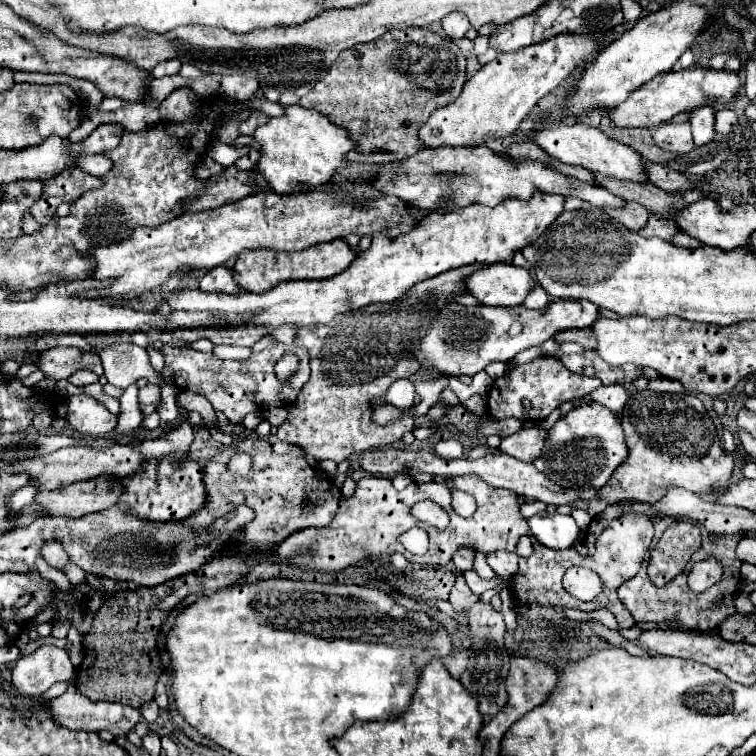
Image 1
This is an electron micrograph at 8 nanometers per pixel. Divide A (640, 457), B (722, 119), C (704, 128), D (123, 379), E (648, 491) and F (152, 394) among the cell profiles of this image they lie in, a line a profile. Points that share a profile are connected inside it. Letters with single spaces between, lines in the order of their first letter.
A E
B
C
D
F

